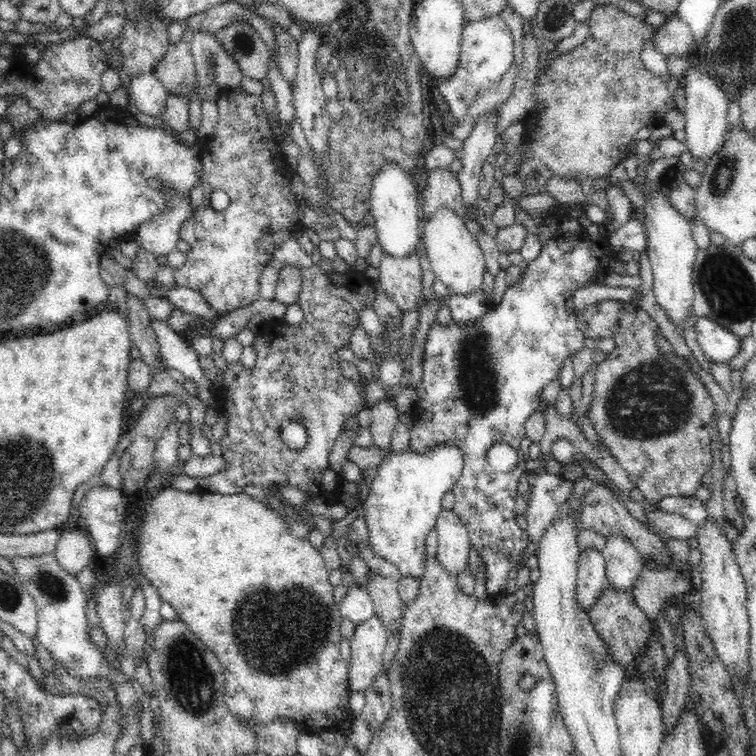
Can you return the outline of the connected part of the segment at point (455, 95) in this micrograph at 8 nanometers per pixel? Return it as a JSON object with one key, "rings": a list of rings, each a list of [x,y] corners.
{"rings":[[[500,14],[488,16],[472,24],[465,24],[461,32],[460,44],[459,63],[452,76],[447,79],[435,80],[436,88],[444,96],[457,125],[465,120],[466,112],[468,112],[470,104],[475,101],[478,92],[499,83],[502,76],[510,70],[510,66],[514,63],[512,33]]]}

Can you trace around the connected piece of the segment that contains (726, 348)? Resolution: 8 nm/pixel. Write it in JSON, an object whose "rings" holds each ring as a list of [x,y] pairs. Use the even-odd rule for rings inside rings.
{"rings":[[[698,317],[696,320],[697,340],[707,359],[727,367],[729,362],[741,351],[743,343],[728,328],[720,326],[710,318]]]}

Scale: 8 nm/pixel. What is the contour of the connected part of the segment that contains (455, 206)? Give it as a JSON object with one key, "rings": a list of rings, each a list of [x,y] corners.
{"rings":[[[450,168],[428,171],[426,186],[424,187],[421,218],[428,220],[438,208],[449,208],[454,214],[464,216],[462,189],[457,176]]]}

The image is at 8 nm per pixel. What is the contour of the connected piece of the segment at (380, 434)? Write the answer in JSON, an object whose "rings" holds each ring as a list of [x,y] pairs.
{"rings":[[[387,398],[378,400],[371,407],[371,423],[369,425],[374,445],[385,452],[390,451],[390,440],[396,424],[398,424],[398,410],[394,403]]]}

